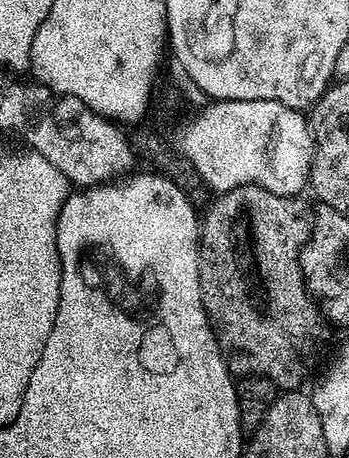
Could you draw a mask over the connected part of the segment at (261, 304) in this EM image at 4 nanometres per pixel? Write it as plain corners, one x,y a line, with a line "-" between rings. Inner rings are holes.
237,186
228,192
217,195
214,203
203,213
200,218
200,245
198,248
198,271
200,272
200,288
202,289
202,303
206,309
206,315
210,321
210,327
214,329
214,335
218,341
218,347
222,349
222,355
226,357
226,365
229,366
231,374
235,376
257,376
272,380
279,391
294,392
298,386
310,374
310,369
318,362
318,353
326,346
326,337
329,336
331,327
322,315
322,308
315,302
306,287
306,278
302,275
302,265
299,256
308,239
310,239
310,228
312,225
311,207
306,207
305,197
276,196
259,186
-
262,258
262,286
258,283
258,274
250,270
250,262
258,262

